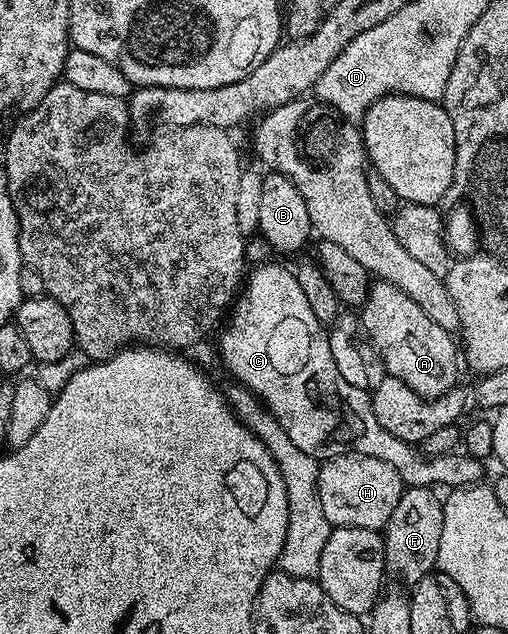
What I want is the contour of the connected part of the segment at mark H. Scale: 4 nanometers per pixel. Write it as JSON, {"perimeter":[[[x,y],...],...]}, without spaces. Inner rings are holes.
{"perimeter":[[[337,455],[324,460],[317,469],[317,492],[319,505],[323,505],[325,519],[333,527],[358,527],[380,532],[387,525],[399,497],[403,484],[399,473],[387,461],[366,455]]]}

